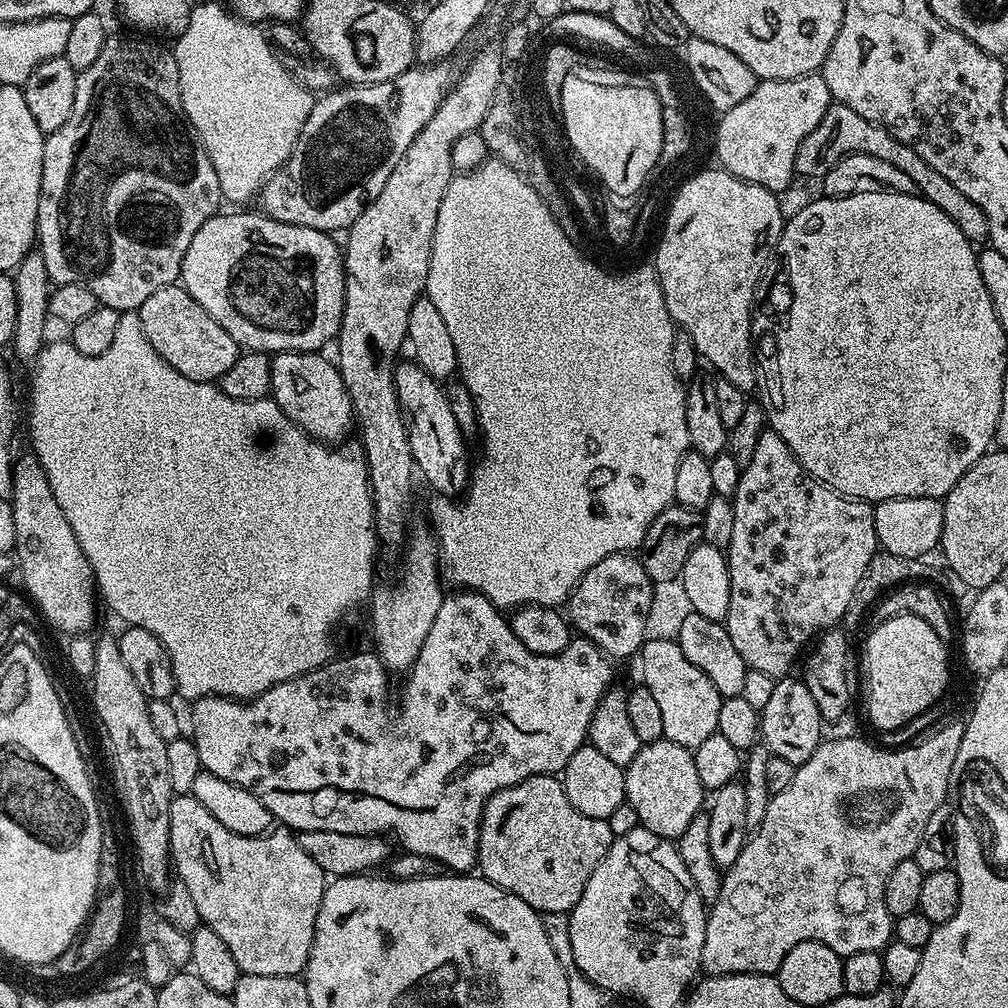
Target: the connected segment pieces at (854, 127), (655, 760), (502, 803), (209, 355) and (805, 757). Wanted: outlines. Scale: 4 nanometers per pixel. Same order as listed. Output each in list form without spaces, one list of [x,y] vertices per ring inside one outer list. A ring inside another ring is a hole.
[[[833,102],[826,110],[822,122],[818,122],[818,126],[814,126],[814,130],[810,130],[806,138],[802,138],[802,146],[798,146],[796,155],[796,176],[823,178],[830,170],[830,166],[834,166],[850,154],[871,154],[874,158],[882,158],[886,162],[891,162],[893,166],[898,166],[898,170],[903,170],[913,180],[917,193],[925,200],[934,202],[938,210],[945,212],[950,222],[954,222],[954,226],[958,226],[958,230],[962,230],[962,234],[966,234],[966,238],[972,241],[973,245],[980,246],[988,240],[988,219],[986,214],[982,214],[982,206],[970,202],[970,198],[966,198],[966,194],[962,194],[962,190],[958,190],[954,182],[942,178],[942,174],[938,174],[938,170],[934,170],[934,166],[926,162],[926,158],[914,154],[914,150],[898,142],[894,134],[862,118],[862,114],[850,110],[850,106],[845,104]]]
[[[655,740],[649,744],[641,744],[638,754],[634,754],[634,762],[624,769],[624,798],[626,803],[634,806],[640,819],[640,827],[658,834],[663,840],[675,841],[690,826],[692,819],[698,815],[706,804],[706,789],[698,778],[698,766],[694,766],[693,749],[683,748],[669,740]]]
[[[555,775],[531,776],[514,786],[498,790],[486,802],[476,851],[478,872],[494,886],[522,898],[522,902],[530,905],[535,912],[567,914],[578,898],[582,898],[582,890],[586,890],[590,874],[594,874],[598,862],[602,862],[613,839],[607,820],[590,818],[574,810],[570,798],[566,798],[563,783]]]
[[[179,283],[154,290],[138,311],[142,330],[146,338],[150,338],[150,346],[154,346],[160,357],[186,378],[203,384],[219,381],[220,376],[226,374],[226,370],[230,370],[240,357],[240,345],[226,334],[226,330],[222,330],[222,326],[218,326],[218,322],[214,322],[214,318],[210,318],[210,314],[206,314],[206,310],[202,310],[202,306],[198,306],[198,302],[194,302],[194,298],[190,298],[188,291]]]
[[[777,679],[772,696],[766,701],[766,706],[759,709],[760,740],[771,755],[786,758],[786,762],[799,766],[805,764],[822,743],[822,721],[818,705],[814,703],[810,690],[806,690],[803,679],[792,679]]]

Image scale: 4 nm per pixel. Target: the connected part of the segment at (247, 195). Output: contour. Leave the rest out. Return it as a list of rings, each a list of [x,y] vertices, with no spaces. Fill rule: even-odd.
[[[223,3],[220,4],[196,4],[192,10],[192,16],[189,18],[185,33],[181,38],[175,41],[174,55],[178,62],[178,78],[180,79],[180,93],[182,94],[182,106],[188,115],[188,121],[192,124],[200,141],[204,144],[206,154],[210,158],[210,162],[214,166],[214,174],[218,174],[218,186],[220,187],[220,195],[225,201],[233,200],[233,205],[244,206],[247,200],[255,201],[260,195],[260,189],[264,183],[275,174],[279,168],[290,158],[292,147],[298,142],[298,134],[302,130],[302,126],[306,122],[306,118],[310,114],[314,103],[313,93],[307,92],[302,85],[292,75],[291,71],[286,67],[281,57],[278,55],[277,49],[269,41],[269,37],[265,35],[261,29],[255,24],[249,24],[247,20],[239,20],[237,16],[232,15]]]

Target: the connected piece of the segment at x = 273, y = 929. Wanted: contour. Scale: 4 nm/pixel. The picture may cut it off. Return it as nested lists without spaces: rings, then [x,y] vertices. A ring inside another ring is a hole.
[[[176,794],[170,806],[170,846],[175,875],[177,872],[179,883],[190,890],[201,925],[214,930],[226,942],[243,975],[299,977],[303,973],[314,942],[314,926],[318,906],[322,906],[326,877],[318,862],[298,846],[296,836],[287,827],[277,827],[261,836],[244,837],[222,826],[191,794]]]

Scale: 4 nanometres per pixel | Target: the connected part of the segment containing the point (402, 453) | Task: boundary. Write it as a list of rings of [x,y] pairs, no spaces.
[[[499,47],[484,48],[481,52],[476,52],[472,56],[472,61],[464,68],[464,73],[455,77],[451,92],[444,95],[444,100],[438,106],[438,110],[434,110],[434,116],[430,118],[430,122],[426,122],[426,126],[422,126],[422,130],[418,130],[418,134],[414,138],[414,142],[410,142],[410,150],[406,150],[406,154],[402,154],[402,162],[398,162],[398,166],[394,166],[394,174],[390,174],[390,178],[386,178],[386,186],[382,186],[382,194],[378,194],[378,198],[374,198],[366,206],[366,210],[352,223],[352,227],[347,229],[346,237],[348,241],[343,241],[342,255],[344,258],[344,313],[342,314],[342,322],[340,323],[340,331],[338,339],[335,341],[334,349],[340,355],[338,359],[338,367],[340,377],[344,383],[344,388],[350,394],[350,402],[352,403],[352,414],[354,417],[354,428],[358,433],[360,431],[359,447],[364,453],[364,461],[368,463],[368,486],[372,489],[372,522],[376,525],[376,539],[379,547],[390,552],[401,549],[406,537],[409,535],[408,526],[408,506],[412,496],[412,472],[414,476],[414,461],[412,451],[410,450],[410,442],[408,441],[408,431],[404,428],[404,415],[400,412],[400,403],[396,397],[396,365],[398,363],[396,355],[400,352],[400,347],[405,347],[408,339],[408,323],[410,322],[410,310],[414,310],[414,302],[421,299],[422,293],[425,291],[428,282],[428,271],[430,270],[430,258],[432,257],[432,239],[434,238],[434,230],[438,222],[438,206],[442,206],[442,198],[448,189],[448,183],[452,181],[454,169],[452,166],[452,150],[454,142],[458,142],[458,138],[462,138],[462,134],[470,134],[477,131],[480,124],[486,118],[486,110],[490,110],[490,106],[494,102],[494,94],[500,85],[501,76],[505,75],[506,64],[500,55]]]

